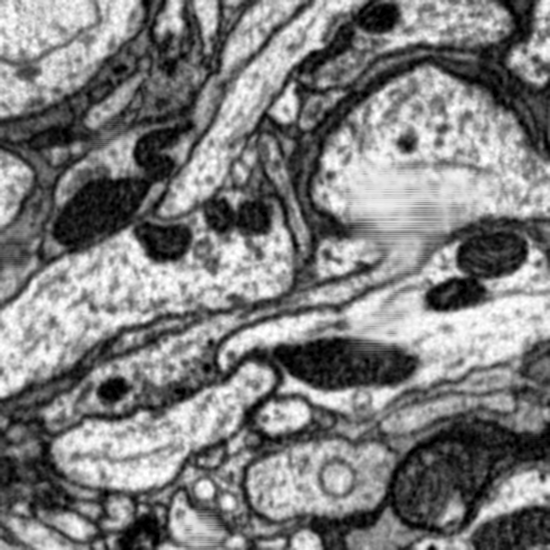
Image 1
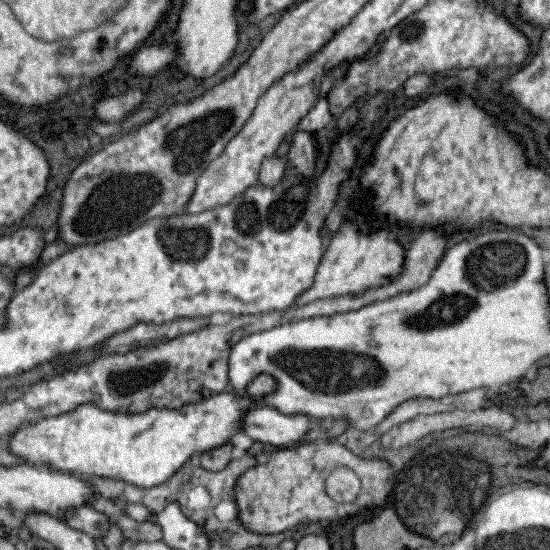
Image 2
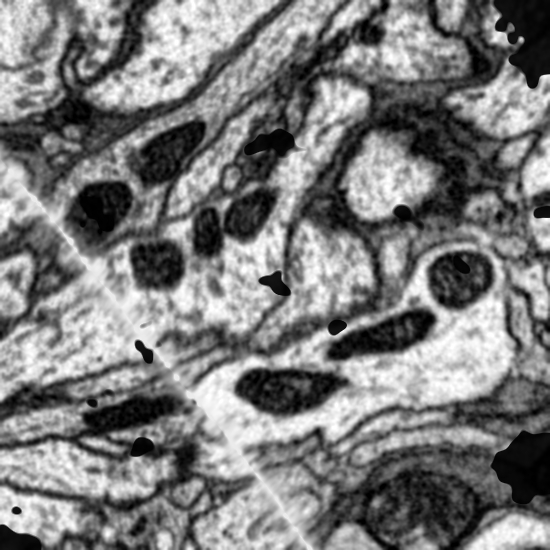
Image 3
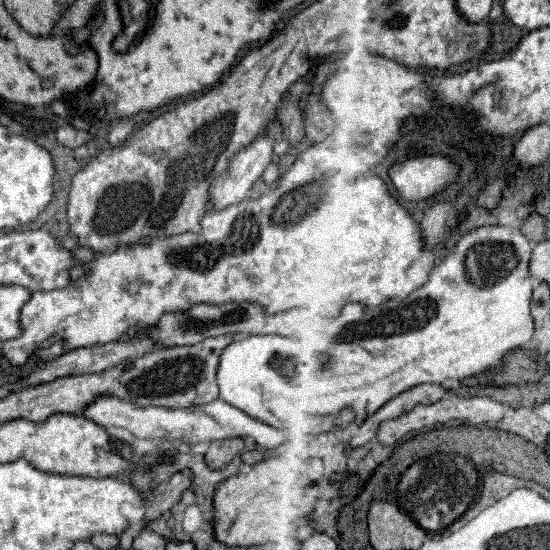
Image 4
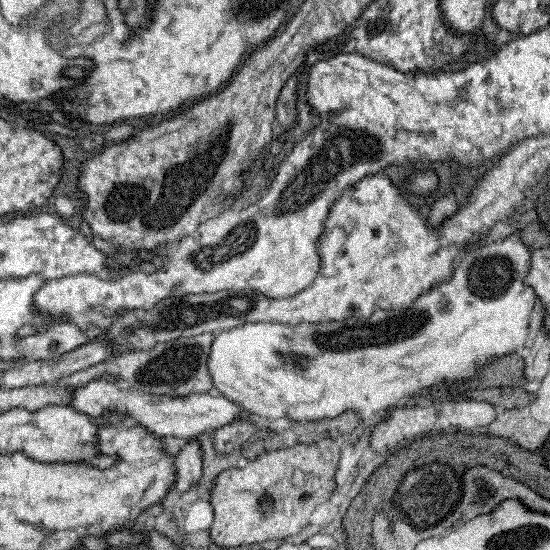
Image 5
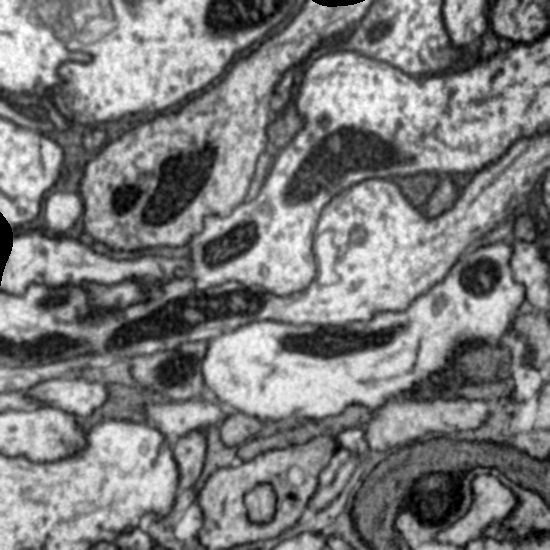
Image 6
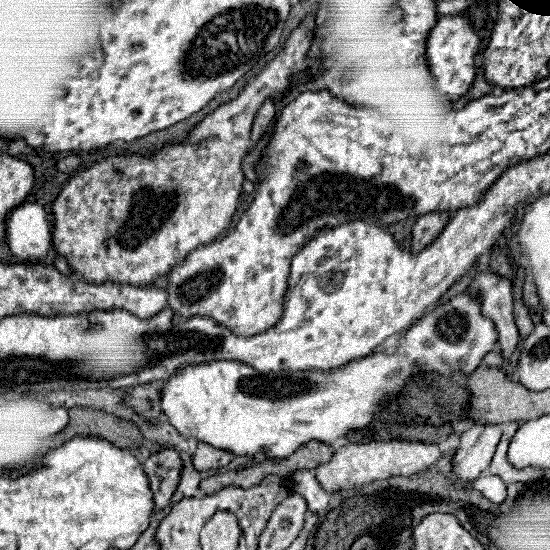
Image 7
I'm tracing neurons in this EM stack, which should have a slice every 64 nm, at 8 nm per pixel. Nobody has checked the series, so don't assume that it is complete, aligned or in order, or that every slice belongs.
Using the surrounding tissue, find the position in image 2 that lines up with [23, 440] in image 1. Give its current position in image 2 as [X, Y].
[28, 421]

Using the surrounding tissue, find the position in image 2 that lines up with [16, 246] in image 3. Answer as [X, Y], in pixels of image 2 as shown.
[27, 221]

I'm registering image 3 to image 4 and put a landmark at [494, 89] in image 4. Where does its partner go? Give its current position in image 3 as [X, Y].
[461, 108]

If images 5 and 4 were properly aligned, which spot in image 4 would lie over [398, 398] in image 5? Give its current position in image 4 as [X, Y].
[399, 392]

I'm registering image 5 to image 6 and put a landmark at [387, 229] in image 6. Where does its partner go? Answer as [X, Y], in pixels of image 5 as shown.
[391, 224]

